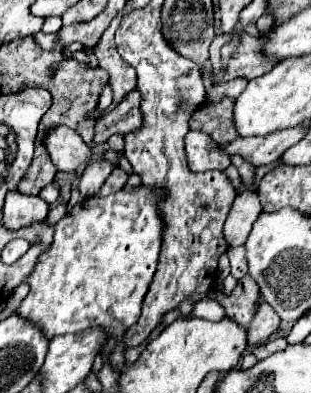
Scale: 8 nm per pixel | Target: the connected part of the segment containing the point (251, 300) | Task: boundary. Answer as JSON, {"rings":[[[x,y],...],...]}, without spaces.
{"rings":[[[245,275],[243,279],[237,281],[237,287],[233,289],[231,295],[211,291],[209,297],[219,301],[225,307],[229,319],[233,319],[235,323],[239,323],[241,327],[247,329],[249,321],[253,319],[253,313],[255,313],[255,303],[259,299],[259,289],[257,289],[257,283],[253,283],[253,279]]]}

